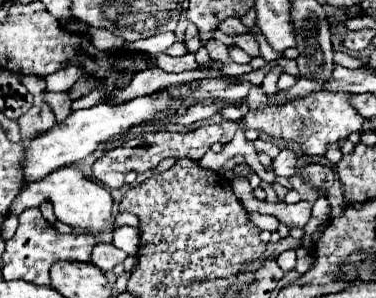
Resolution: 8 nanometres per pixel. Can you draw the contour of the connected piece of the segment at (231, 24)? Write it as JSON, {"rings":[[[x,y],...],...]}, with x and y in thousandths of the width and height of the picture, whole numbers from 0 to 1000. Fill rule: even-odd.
{"rings":[[[598,64],[582,77],[582,97],[604,117],[614,111],[652,111],[652,84],[636,70],[636,64]]]}

